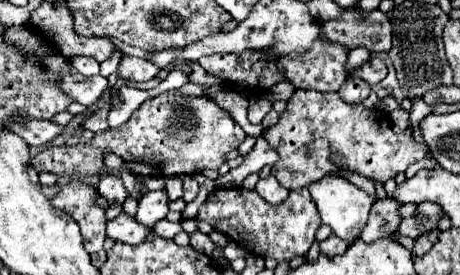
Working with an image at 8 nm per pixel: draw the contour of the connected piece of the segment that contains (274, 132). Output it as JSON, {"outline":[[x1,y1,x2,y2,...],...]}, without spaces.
{"outline":[[297,90,289,98,289,106,279,122,263,130,263,138,279,154,271,174,287,190,309,186,323,176,341,174,343,170,385,184,389,178,405,172,413,162,431,156,427,144,417,142,409,130,395,134,389,126,387,112,369,110,363,104,347,104,337,92]]}

